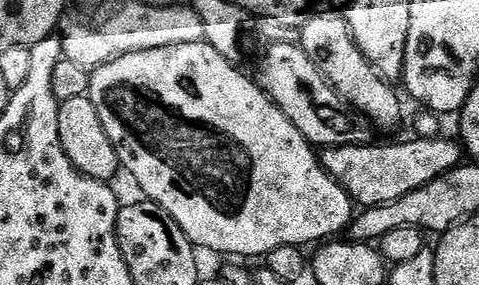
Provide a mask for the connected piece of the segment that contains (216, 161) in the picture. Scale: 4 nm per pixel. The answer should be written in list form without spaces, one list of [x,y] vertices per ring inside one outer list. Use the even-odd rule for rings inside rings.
[[[205,41],[152,48],[151,51],[131,52],[94,69],[89,75],[87,97],[91,100],[91,104],[95,104],[95,112],[99,112],[99,120],[103,120],[107,136],[111,136],[111,144],[115,144],[124,173],[129,173],[137,181],[138,188],[145,193],[142,195],[148,201],[154,202],[161,211],[175,220],[175,224],[179,224],[179,228],[188,236],[194,247],[202,251],[214,250],[217,254],[238,254],[241,258],[260,259],[266,254],[275,252],[275,248],[284,246],[309,248],[312,242],[321,244],[344,235],[352,226],[355,217],[353,199],[321,167],[318,151],[310,146],[308,140],[299,132],[299,128],[295,128],[295,124],[291,124],[291,120],[283,116],[281,109],[265,95],[265,91],[250,75],[249,79],[237,69],[234,63],[223,60],[223,56],[219,56],[219,52],[215,52],[215,48],[211,48]]]

